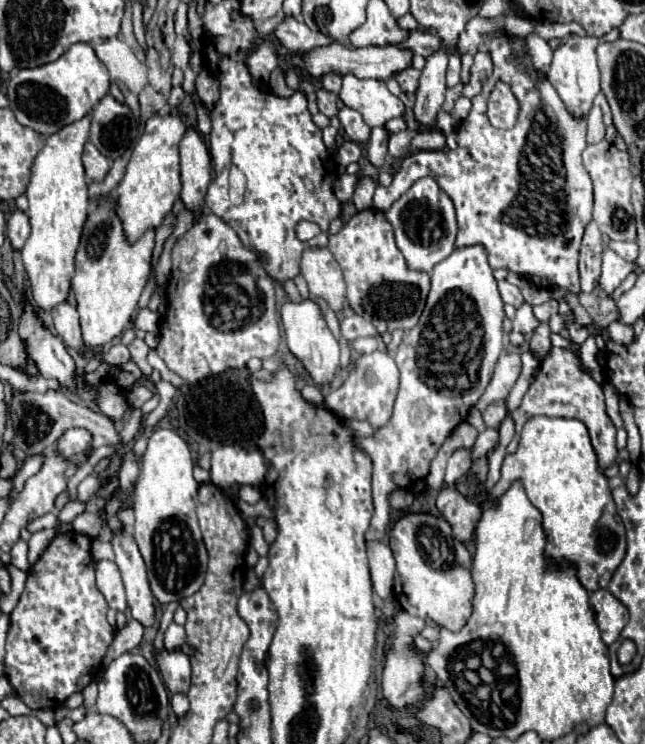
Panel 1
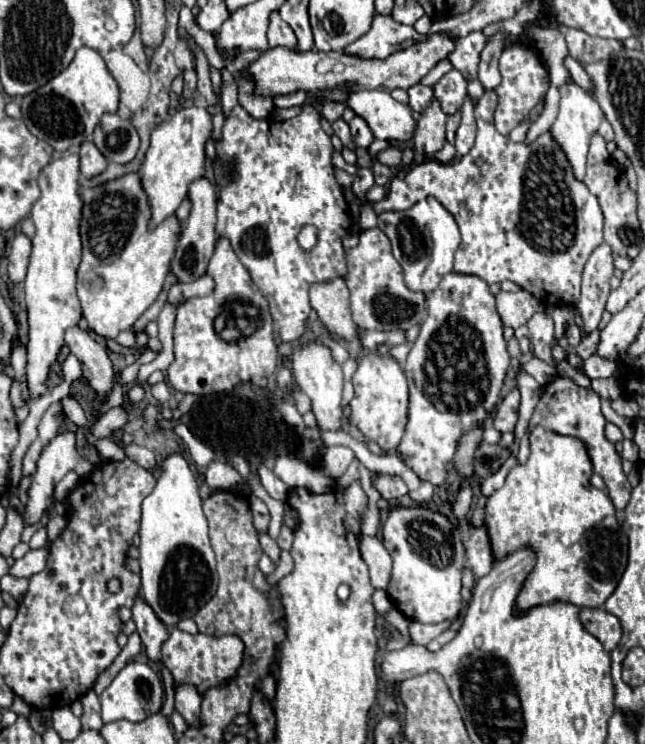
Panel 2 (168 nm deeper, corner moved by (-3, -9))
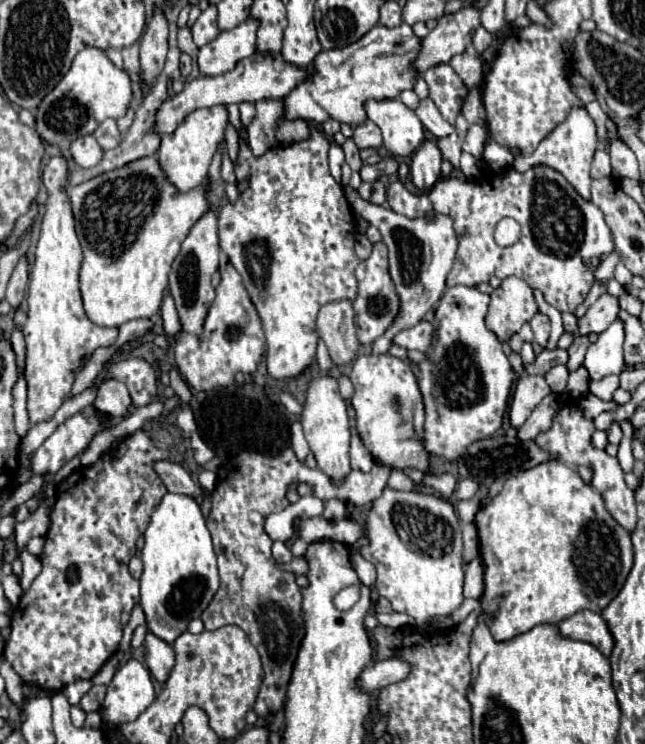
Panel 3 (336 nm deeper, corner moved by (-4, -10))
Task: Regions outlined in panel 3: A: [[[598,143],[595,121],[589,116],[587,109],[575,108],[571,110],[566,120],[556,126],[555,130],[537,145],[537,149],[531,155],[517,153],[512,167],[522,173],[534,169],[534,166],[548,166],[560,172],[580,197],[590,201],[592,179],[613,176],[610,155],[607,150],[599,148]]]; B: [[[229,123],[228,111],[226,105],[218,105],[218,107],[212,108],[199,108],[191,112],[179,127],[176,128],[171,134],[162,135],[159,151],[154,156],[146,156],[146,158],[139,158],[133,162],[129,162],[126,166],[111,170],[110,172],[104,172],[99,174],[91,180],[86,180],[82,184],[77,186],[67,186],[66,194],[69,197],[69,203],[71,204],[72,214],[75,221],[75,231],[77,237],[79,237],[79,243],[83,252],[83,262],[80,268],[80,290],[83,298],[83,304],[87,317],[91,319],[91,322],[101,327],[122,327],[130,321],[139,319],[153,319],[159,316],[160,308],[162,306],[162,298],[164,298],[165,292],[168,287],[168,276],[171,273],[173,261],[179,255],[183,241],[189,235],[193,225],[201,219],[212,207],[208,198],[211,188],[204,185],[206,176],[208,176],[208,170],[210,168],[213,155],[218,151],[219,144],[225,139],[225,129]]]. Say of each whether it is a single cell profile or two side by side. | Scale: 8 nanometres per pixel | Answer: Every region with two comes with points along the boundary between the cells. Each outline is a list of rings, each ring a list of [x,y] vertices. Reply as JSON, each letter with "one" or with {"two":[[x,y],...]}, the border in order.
{"A":{"two":[[598,147],[594,152],[589,169],[589,174],[592,178]]},"B":{"two":[[156,155],[167,179],[180,190],[186,191],[195,185],[203,184]]}}

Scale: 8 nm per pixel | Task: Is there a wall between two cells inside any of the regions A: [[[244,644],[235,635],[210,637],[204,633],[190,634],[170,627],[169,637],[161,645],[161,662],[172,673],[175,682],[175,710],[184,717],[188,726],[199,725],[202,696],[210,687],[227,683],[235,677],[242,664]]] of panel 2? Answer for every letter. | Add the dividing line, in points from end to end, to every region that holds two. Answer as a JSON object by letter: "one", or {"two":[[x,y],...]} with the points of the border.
{"A":{"two":[[175,684],[189,682],[200,694]]}}

